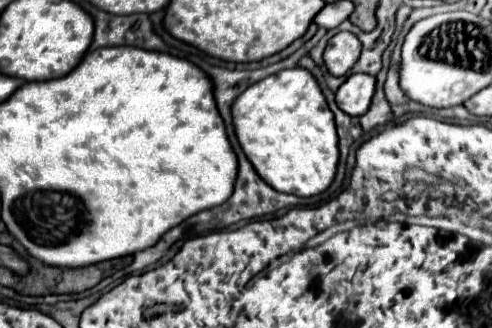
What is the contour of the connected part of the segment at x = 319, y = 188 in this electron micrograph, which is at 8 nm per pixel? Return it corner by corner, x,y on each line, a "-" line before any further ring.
282,69
250,85
232,105
236,139
258,177
280,193
312,197
330,187
338,165
334,115
310,71

